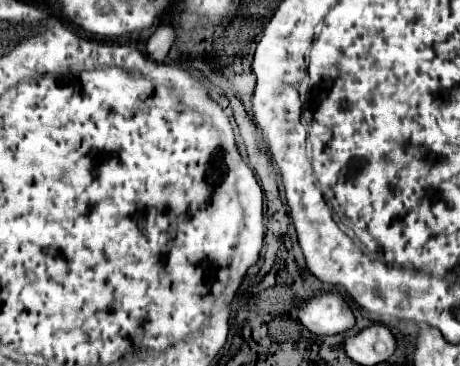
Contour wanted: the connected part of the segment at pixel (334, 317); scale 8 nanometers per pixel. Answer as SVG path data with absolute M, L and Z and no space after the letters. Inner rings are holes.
M324 293L298 305L298 319L314 335L340 335L356 325L348 303L336 293Z

